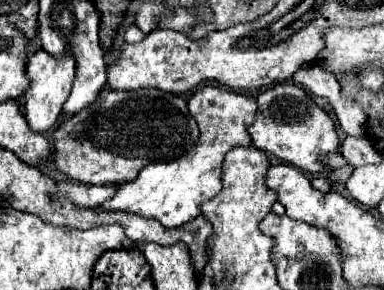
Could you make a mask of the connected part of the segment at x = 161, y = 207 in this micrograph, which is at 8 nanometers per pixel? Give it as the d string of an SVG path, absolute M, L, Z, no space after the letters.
M204 86L190 96L188 110L194 116L194 120L198 120L198 128L202 132L198 144L194 144L194 152L188 152L186 156L182 156L182 160L174 160L170 164L148 164L138 174L138 180L120 184L116 188L116 194L110 200L106 200L100 206L100 210L132 212L138 216L154 218L168 230L180 228L186 222L200 216L198 206L220 192L220 172L224 156L232 148L252 144L246 126L254 118L256 100L222 86Z

